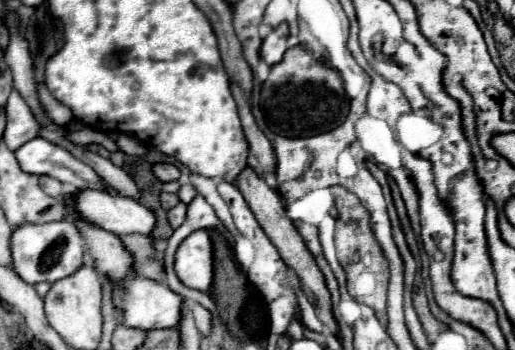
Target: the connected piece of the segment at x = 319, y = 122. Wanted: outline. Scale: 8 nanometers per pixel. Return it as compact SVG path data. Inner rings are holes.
M301 45L285 51L283 59L271 67L261 87L261 111L269 129L283 137L313 137L339 127L349 113L349 99L335 71L321 65Z

